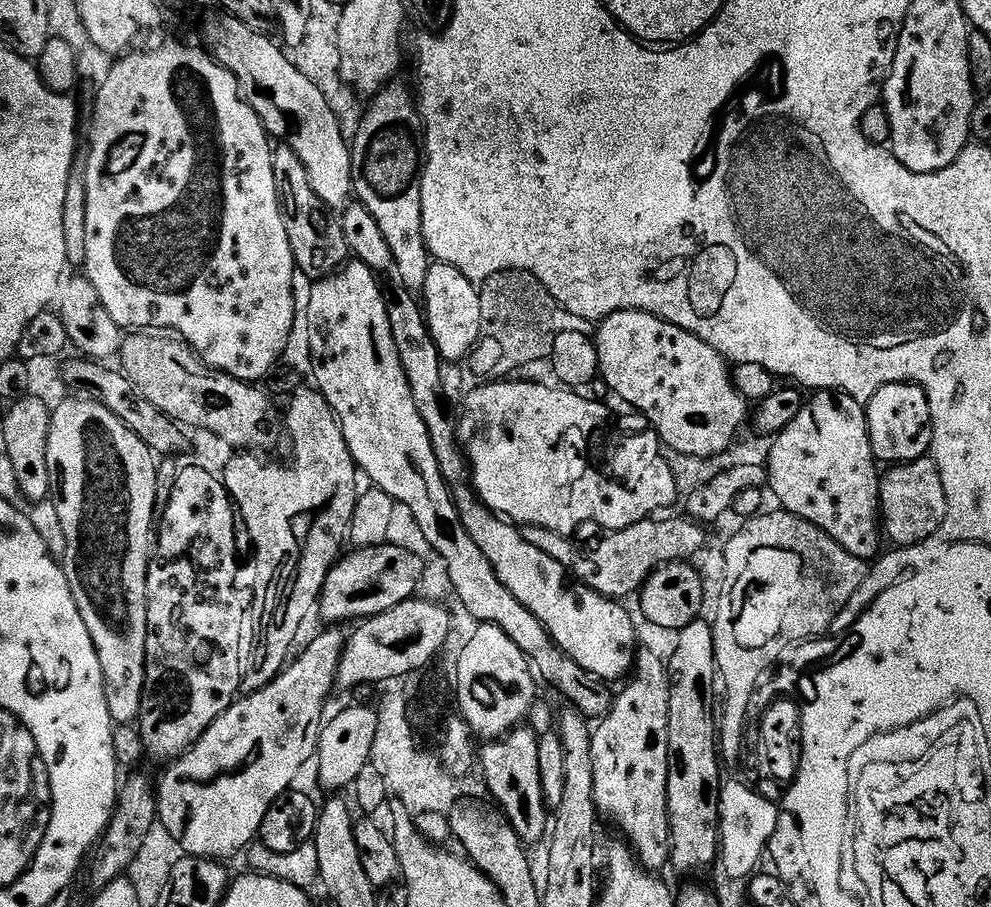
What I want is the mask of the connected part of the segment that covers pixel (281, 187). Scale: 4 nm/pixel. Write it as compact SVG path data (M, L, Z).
M280 146L272 153L272 169L276 193L280 199L280 213L286 222L286 238L290 238L290 250L294 254L294 262L301 273L309 276L309 281L324 280L333 272L340 271L349 263L350 251L343 234L341 217L331 208L327 208L314 194L314 186L310 186L310 178L306 174L306 166L287 146Z

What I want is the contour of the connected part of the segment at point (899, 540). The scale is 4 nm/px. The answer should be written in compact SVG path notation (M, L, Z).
M931 458L923 460L912 460L909 464L898 464L887 469L880 481L880 514L882 517L882 528L893 540L896 546L918 544L930 538L936 530L942 526L942 522L948 513L946 502L946 490L942 490L942 478L936 463Z

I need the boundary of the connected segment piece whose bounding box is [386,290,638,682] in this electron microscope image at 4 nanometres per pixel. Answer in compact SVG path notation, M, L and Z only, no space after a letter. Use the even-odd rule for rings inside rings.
M407 290L388 292L386 318L390 318L390 334L394 334L394 346L398 346L398 358L410 382L410 394L414 394L414 406L426 422L430 442L434 446L434 458L438 458L440 475L444 477L456 503L466 534L474 538L478 550L486 554L486 562L498 574L502 586L542 622L552 636L556 647L592 676L605 682L625 679L635 667L638 655L636 626L627 610L619 601L599 595L570 575L562 562L543 553L531 539L524 537L517 525L505 517L497 516L482 503L476 489L470 483L470 465L461 449L458 435L458 416L452 413L452 400L444 389L444 372L440 351L428 329L428 321L417 293ZM628 673L628 674L627 674Z

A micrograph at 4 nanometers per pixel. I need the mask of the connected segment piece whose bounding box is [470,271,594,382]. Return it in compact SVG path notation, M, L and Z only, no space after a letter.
M499 272L483 281L479 289L482 326L476 347L470 353L477 381L496 382L515 373L515 368L524 368L535 360L547 361L554 350L554 338L566 330L593 331L593 321L570 314L531 272Z

